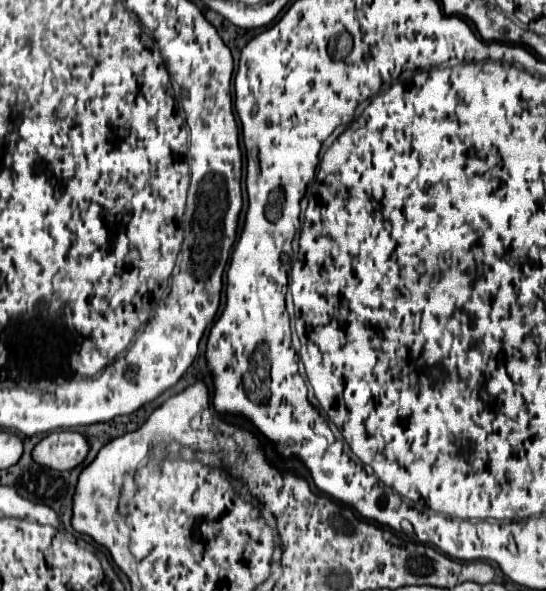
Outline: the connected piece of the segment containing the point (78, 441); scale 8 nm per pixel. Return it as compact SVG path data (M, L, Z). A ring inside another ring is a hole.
M52 432L34 448L34 460L54 470L72 470L86 460L90 444L78 432Z

